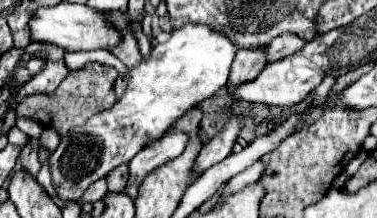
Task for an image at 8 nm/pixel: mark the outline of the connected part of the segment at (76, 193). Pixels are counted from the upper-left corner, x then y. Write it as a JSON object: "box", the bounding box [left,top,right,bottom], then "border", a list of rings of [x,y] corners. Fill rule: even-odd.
{"box":[50,24,238,200],"border":[[[188,24],[174,30],[166,44],[154,44],[150,58],[146,62],[142,60],[140,66],[130,72],[106,50],[64,52],[64,62],[70,70],[80,70],[88,62],[100,62],[114,66],[120,74],[128,74],[130,84],[112,108],[92,116],[84,126],[72,128],[54,150],[50,162],[58,198],[80,200],[84,190],[96,182],[96,178],[104,178],[116,166],[128,164],[148,140],[160,138],[186,110],[224,88],[236,52],[238,46],[222,30],[204,24]]]}

